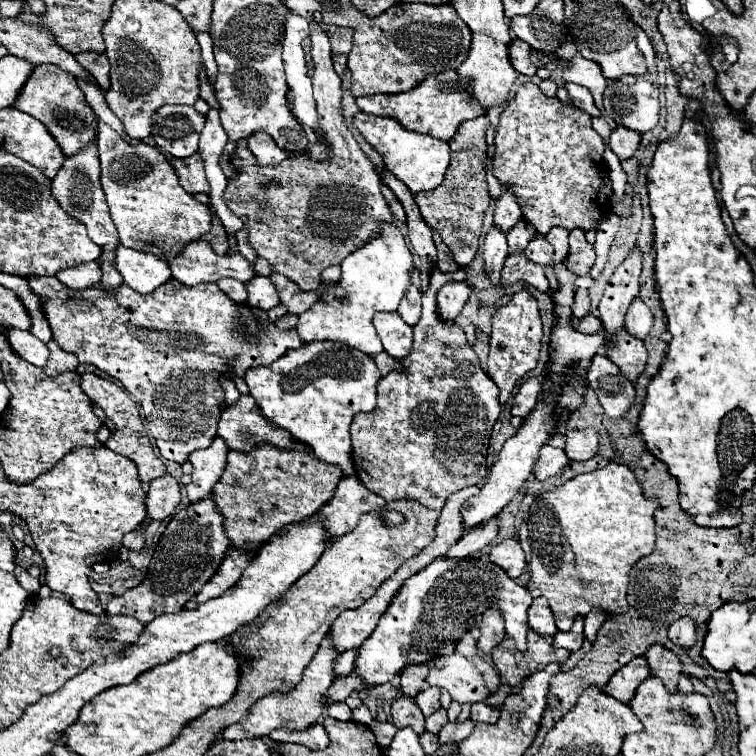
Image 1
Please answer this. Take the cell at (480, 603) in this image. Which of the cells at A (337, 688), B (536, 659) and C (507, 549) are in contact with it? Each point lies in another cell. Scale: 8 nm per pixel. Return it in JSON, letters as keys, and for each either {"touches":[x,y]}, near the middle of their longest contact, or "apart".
{"A":{"touches":[362,680]},"B":{"touches":[516,645]},"C":{"touches":[501,569]}}

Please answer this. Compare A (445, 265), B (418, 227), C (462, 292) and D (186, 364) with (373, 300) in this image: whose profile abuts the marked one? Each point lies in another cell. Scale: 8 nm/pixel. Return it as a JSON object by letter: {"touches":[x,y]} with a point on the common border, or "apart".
{"A":"apart","B":{"touches":[409,247]},"C":"apart","D":{"touches":[298,335]}}

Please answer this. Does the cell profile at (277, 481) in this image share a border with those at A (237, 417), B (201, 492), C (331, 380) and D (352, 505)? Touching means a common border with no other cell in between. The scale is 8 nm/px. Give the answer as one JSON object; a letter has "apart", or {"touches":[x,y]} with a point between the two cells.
{"A":{"touches":[264,443]},"B":{"touches":[222,473]},"C":{"touches":[318,458]},"D":{"touches":[332,495]}}

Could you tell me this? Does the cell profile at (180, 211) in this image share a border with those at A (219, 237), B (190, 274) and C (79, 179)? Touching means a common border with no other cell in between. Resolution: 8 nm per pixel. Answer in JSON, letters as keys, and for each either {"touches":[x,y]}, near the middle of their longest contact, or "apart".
{"A":{"touches":[209,230]},"B":{"touches":[182,247]},"C":{"touches":[104,193]}}

